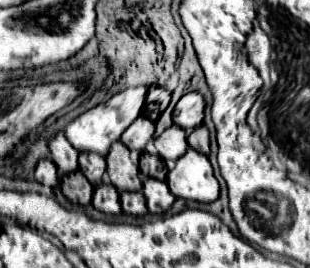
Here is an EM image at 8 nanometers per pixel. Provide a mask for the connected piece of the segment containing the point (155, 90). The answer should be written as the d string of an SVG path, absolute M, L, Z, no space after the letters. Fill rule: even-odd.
M151 86L147 92L147 104L159 104L161 110L167 108L169 100L171 100L171 94L161 86Z

